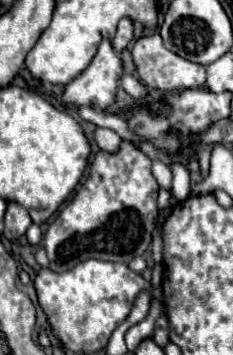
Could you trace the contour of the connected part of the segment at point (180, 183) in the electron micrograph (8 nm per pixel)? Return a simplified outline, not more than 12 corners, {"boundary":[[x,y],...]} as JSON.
{"boundary":[[173,164],[173,196],[183,202],[191,190],[189,170]]}

